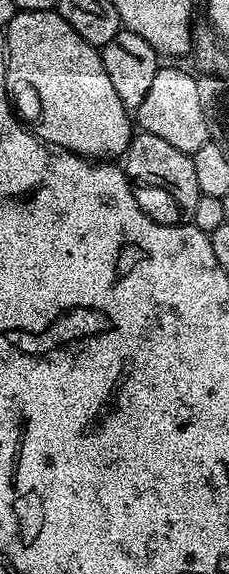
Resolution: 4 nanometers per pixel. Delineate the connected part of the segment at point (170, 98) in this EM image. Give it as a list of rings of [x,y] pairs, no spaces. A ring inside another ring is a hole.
[[[159,66],[144,101],[140,101],[136,109],[136,123],[141,130],[152,133],[152,137],[160,137],[176,149],[193,153],[200,149],[200,145],[210,142],[210,135],[204,108],[200,105],[196,78],[187,71],[181,71],[178,67]]]

